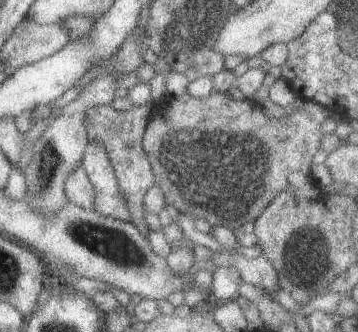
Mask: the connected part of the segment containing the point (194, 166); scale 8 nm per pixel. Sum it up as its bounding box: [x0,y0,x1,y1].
[142,90,330,230]

